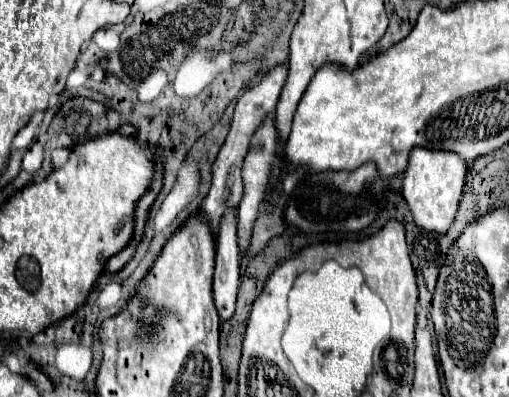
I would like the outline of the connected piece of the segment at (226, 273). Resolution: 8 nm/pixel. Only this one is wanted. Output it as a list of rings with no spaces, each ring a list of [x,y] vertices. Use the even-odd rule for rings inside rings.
[[[229,212],[221,220],[217,238],[217,258],[213,276],[213,300],[221,322],[227,322],[235,312],[239,290],[239,246],[237,246],[237,212]]]

